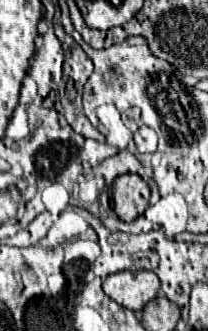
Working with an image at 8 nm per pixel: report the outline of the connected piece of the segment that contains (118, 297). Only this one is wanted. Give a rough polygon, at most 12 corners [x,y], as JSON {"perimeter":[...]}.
{"perimeter":[[121,271],[103,291],[141,311],[159,293],[153,271]]}

